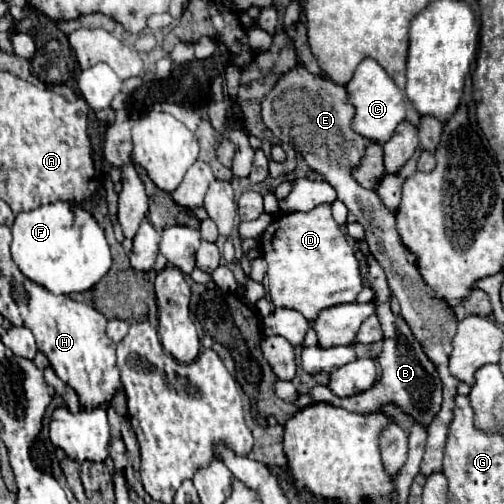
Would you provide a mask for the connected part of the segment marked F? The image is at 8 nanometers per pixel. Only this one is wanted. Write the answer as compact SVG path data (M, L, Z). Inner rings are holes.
M65 202L43 204L37 210L17 214L11 230L11 254L15 264L31 282L53 294L85 292L111 268L111 254L105 234L95 218L83 208L71 208Z

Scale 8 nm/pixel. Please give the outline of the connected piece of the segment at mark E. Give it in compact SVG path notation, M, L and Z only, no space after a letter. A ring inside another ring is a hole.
M297 64L289 72L285 72L279 82L273 86L273 90L267 94L267 98L261 102L263 106L263 122L265 126L281 140L291 144L305 162L319 172L335 190L337 198L349 208L349 212L355 214L357 222L365 228L365 240L369 244L371 254L377 258L381 268L387 274L391 294L401 304L401 316L411 326L411 332L423 346L429 360L437 366L441 384L443 384L443 404L433 422L429 424L429 438L421 462L421 476L429 478L435 472L441 472L441 460L443 460L443 448L447 442L449 422L453 418L453 400L457 396L457 380L449 374L449 352L451 352L451 340L457 330L457 316L455 312L445 304L445 300L435 298L433 290L425 286L421 280L421 274L415 264L407 260L407 248L403 246L397 228L395 228L395 216L383 206L381 198L375 190L361 188L349 174L353 166L359 164L365 146L369 140L359 136L351 130L351 118L353 118L353 106L347 102L347 90L335 82L331 82L327 76L311 74L305 66Z

